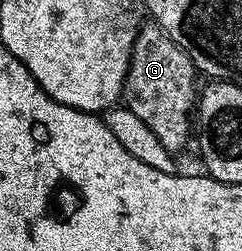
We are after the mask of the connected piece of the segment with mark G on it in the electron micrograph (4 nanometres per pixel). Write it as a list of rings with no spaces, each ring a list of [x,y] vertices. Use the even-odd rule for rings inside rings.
[[[149,26],[139,30],[138,40],[134,43],[130,68],[126,74],[124,105],[136,113],[136,117],[140,117],[140,121],[144,121],[144,125],[156,133],[156,137],[160,137],[160,145],[164,145],[164,149],[179,153],[192,139],[192,116],[200,95],[200,72],[190,55],[180,49],[172,37],[168,37],[163,27]]]

